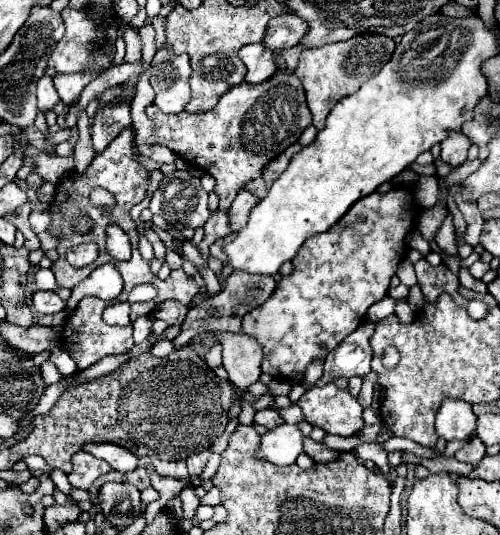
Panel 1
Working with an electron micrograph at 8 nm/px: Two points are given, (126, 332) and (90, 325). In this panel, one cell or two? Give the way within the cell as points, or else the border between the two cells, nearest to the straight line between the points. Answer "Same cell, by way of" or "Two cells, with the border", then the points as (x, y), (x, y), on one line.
Same cell, by way of (108, 329)

